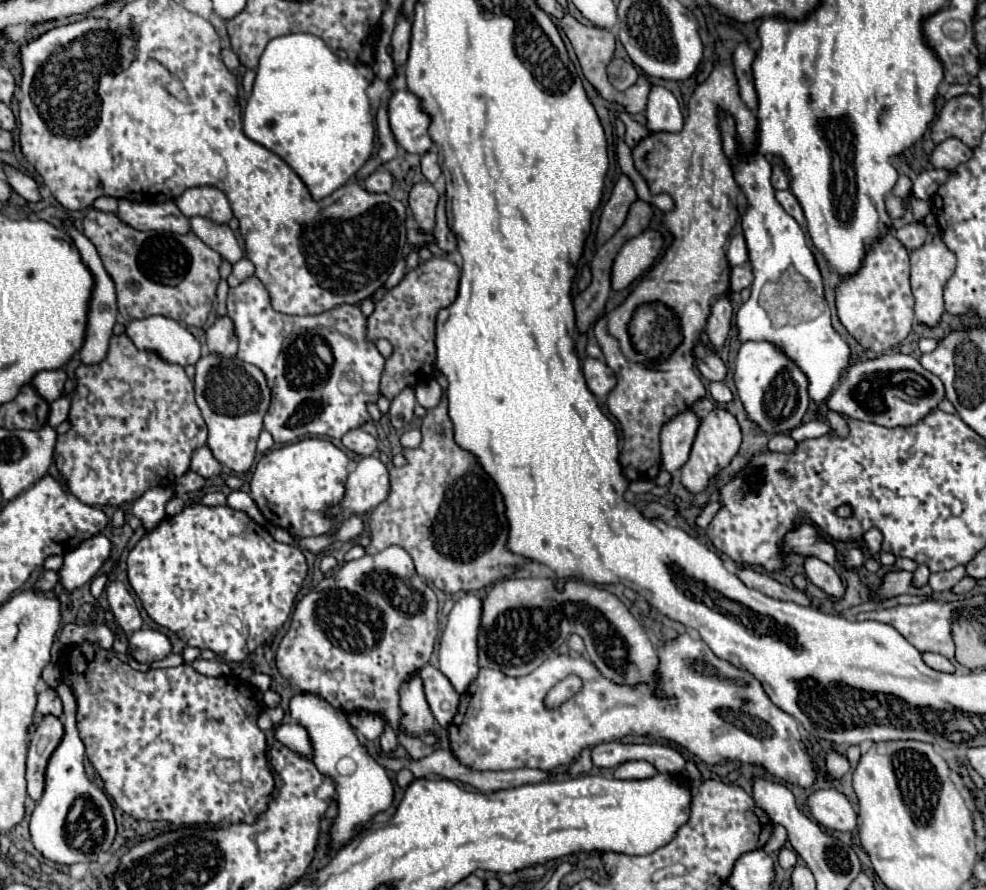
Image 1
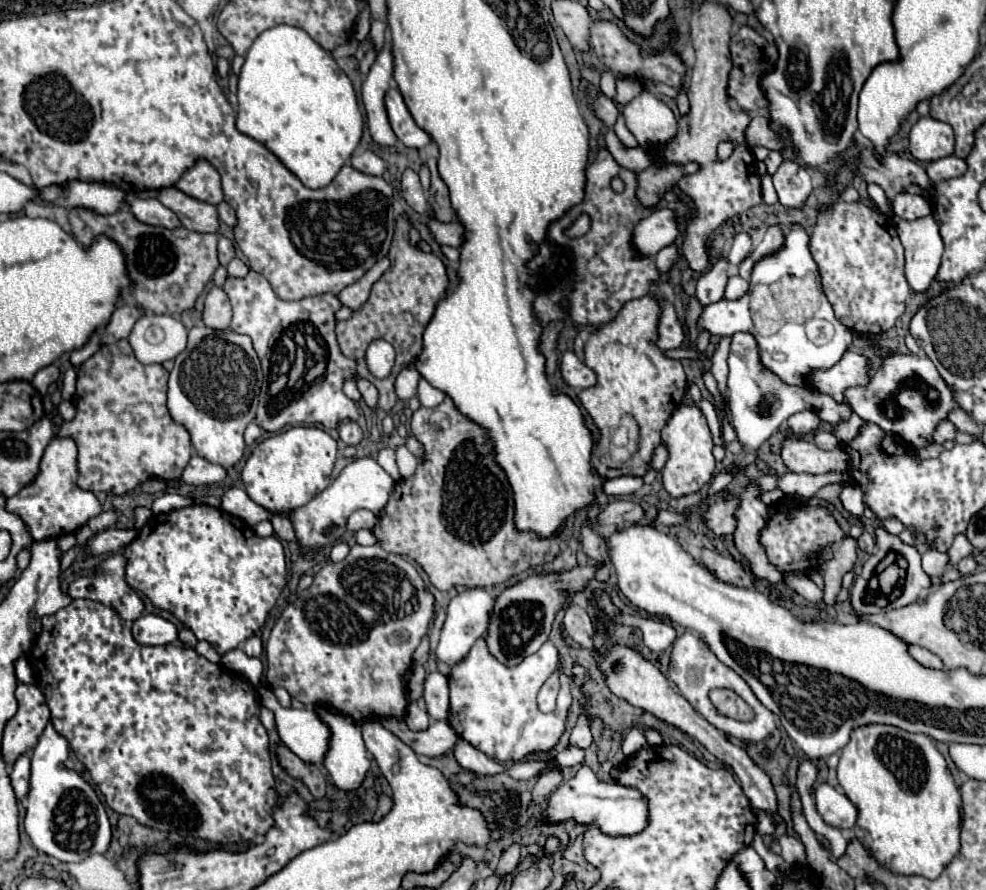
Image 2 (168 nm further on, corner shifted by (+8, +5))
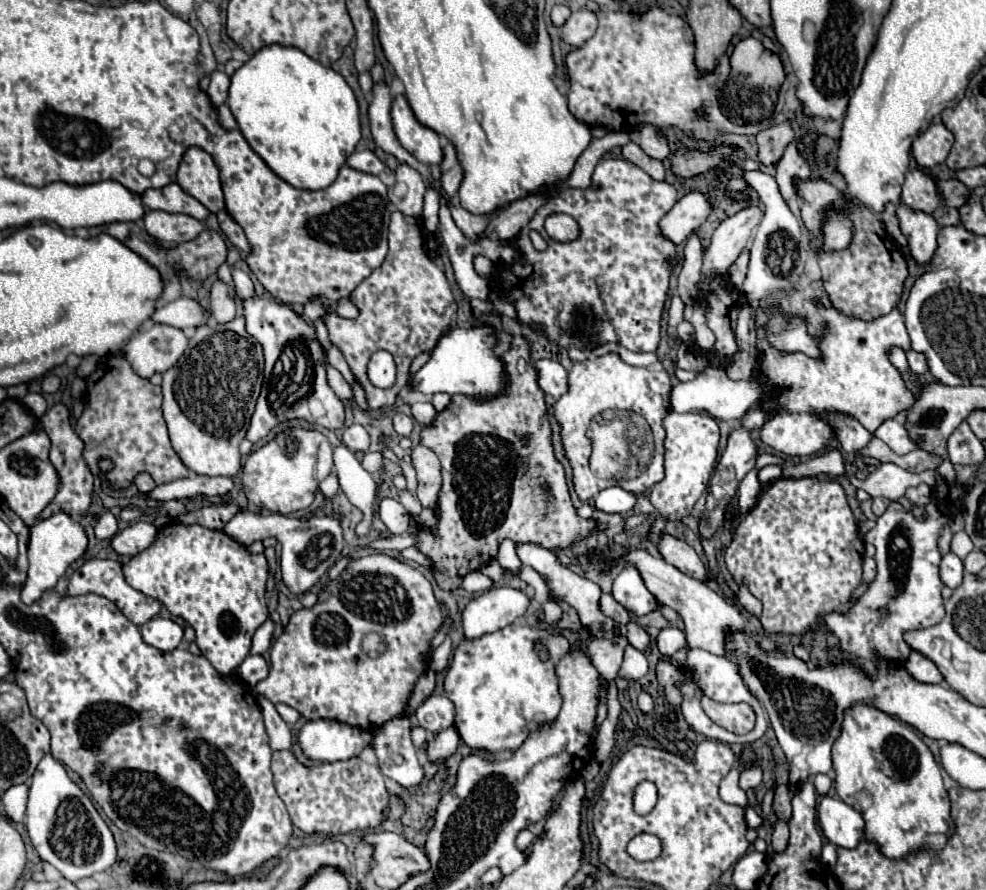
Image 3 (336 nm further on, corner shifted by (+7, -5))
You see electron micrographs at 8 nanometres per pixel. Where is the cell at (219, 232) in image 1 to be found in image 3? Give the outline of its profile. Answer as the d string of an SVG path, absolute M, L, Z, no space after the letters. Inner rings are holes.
M177 184L159 188L159 190L145 190L141 196L143 204L151 210L163 210L169 214L187 214L199 222L205 222L211 214L201 202L197 202L193 196L185 194Z

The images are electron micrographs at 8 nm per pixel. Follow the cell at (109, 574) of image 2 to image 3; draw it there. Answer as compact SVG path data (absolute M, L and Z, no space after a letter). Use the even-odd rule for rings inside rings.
M89 560L85 562L79 570L73 572L73 576L69 578L69 590L67 590L69 596L83 596L83 594L97 594L97 596L103 596L111 602L117 604L117 608L135 624L135 626L141 626L145 624L147 620L155 618L161 610L161 604L137 590L133 590L127 582L125 582L125 576L123 576L123 564L119 560Z

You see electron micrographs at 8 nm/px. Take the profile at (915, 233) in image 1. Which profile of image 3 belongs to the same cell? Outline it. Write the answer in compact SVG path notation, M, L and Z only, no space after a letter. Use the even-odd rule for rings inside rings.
M919 168L909 170L907 178L903 182L901 204L905 204L907 208L911 208L915 212L931 214L941 204L941 198L935 190L935 180Z

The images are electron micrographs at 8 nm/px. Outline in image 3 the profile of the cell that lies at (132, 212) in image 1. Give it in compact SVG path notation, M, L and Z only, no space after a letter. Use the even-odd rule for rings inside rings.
M147 210L143 222L145 222L145 230L163 244L187 242L203 230L203 222L191 216L167 214L161 210Z

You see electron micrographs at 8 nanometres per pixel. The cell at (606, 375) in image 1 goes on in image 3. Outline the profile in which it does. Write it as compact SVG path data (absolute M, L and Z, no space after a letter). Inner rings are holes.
M537 360L535 368L539 370L539 386L543 386L545 394L553 398L561 398L569 392L569 372L557 360Z

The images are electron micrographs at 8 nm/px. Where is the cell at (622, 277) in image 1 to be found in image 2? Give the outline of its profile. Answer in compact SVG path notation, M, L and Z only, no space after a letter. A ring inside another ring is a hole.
M654 210L648 218L644 218L634 228L632 244L640 254L654 256L658 250L662 250L666 244L674 242L680 234L676 224L676 212L674 210Z

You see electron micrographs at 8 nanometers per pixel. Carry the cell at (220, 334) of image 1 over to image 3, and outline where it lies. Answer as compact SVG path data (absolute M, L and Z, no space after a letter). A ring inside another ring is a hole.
M215 282L211 288L211 306L209 312L215 318L217 324L227 324L237 316L237 302L235 298L229 294L229 286L223 282Z

